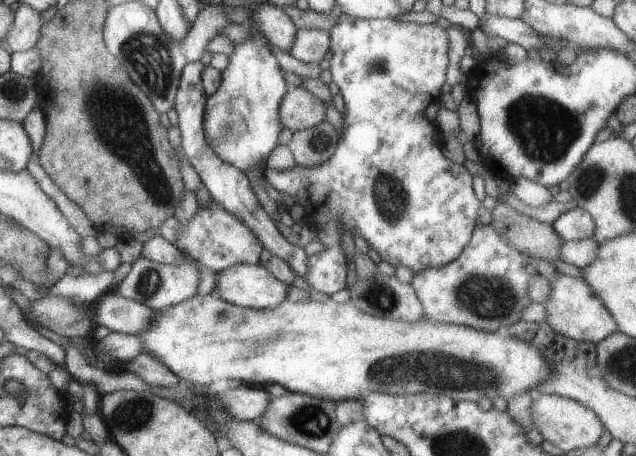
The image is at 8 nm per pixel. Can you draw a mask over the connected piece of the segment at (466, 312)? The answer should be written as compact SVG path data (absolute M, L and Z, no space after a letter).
M480 224L473 233L473 239L455 261L416 272L411 285L413 292L417 293L417 299L422 305L423 315L427 320L497 332L519 322L520 313L532 302L527 297L528 283L538 273L528 263L527 257L528 255L511 247L491 225Z

